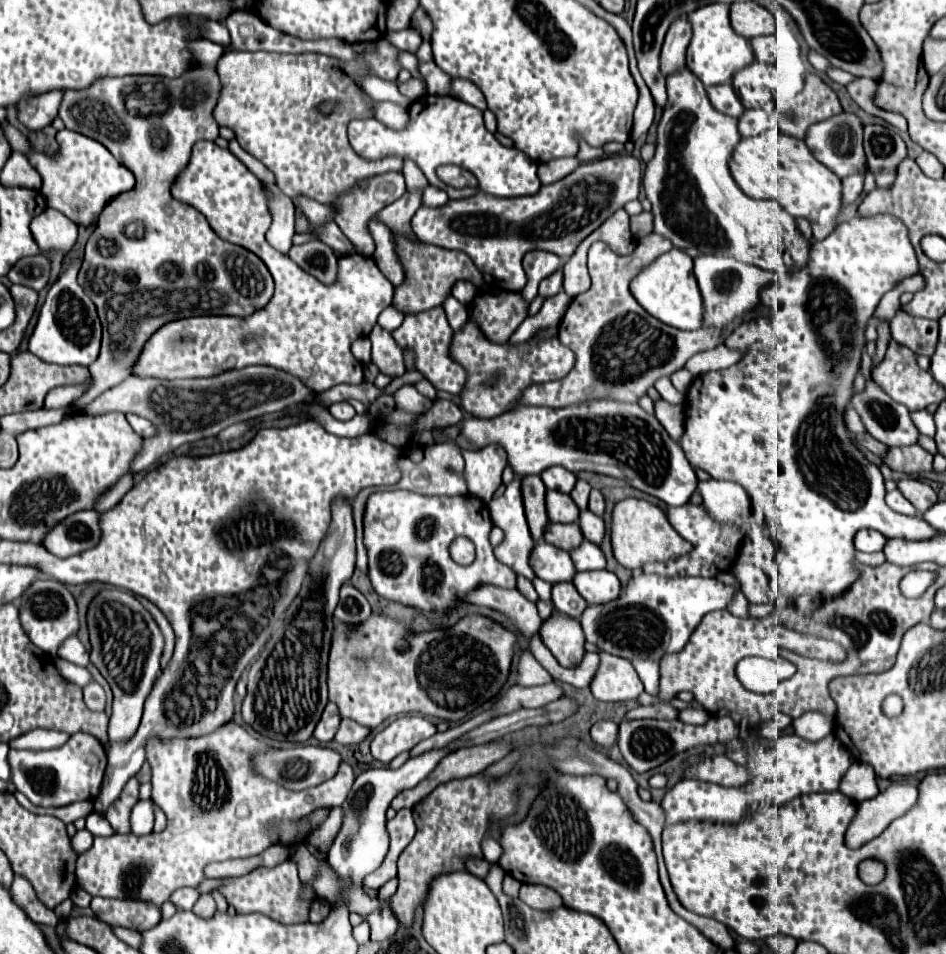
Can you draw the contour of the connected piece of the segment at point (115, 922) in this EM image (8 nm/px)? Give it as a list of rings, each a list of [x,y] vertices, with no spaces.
[[[92,897],[90,909],[94,915],[112,925],[112,927],[126,927],[126,929],[136,929],[136,931],[148,931],[156,923],[160,923],[160,909],[152,907],[150,903],[136,903],[130,899],[102,899],[102,897]]]

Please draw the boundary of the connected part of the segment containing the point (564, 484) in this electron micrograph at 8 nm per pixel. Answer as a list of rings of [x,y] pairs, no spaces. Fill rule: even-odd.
[[[548,467],[548,471],[542,471],[542,481],[546,479],[548,489],[556,489],[562,493],[570,493],[576,485],[576,475],[564,467]]]

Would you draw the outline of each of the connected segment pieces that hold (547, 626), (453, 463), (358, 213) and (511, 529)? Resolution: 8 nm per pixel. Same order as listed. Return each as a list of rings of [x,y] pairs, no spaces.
[[[550,615],[542,621],[540,637],[562,667],[576,667],[584,657],[582,627],[568,615]]]
[[[434,443],[432,447],[426,447],[426,455],[420,463],[412,463],[410,459],[400,459],[398,463],[402,477],[392,489],[408,489],[422,495],[466,495],[466,483],[462,479],[464,471],[464,457],[462,449],[456,443]]]
[[[384,173],[384,175],[374,175],[370,179],[360,181],[356,187],[348,189],[346,193],[342,193],[340,197],[336,197],[336,201],[332,201],[334,207],[334,221],[336,225],[342,229],[342,233],[352,241],[356,253],[372,257],[374,253],[374,241],[366,229],[366,223],[370,217],[374,217],[380,209],[384,209],[388,203],[394,203],[396,199],[400,199],[406,191],[404,185],[404,175],[402,173]]]
[[[520,475],[514,477],[514,481],[506,487],[504,495],[498,499],[492,499],[488,503],[492,523],[504,531],[504,541],[498,547],[494,547],[494,555],[496,555],[496,559],[500,559],[500,563],[508,565],[514,573],[524,575],[526,579],[534,579],[536,575],[534,575],[532,567],[528,565],[528,557],[530,557],[530,551],[534,547],[534,539],[528,531],[528,523],[524,517],[524,505],[522,505],[522,495],[520,495],[520,479],[522,479]]]

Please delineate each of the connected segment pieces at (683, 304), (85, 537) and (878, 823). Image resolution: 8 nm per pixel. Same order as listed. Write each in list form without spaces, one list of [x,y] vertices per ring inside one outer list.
[[[670,249],[660,255],[652,265],[644,267],[630,283],[630,293],[634,299],[658,321],[676,329],[700,329],[702,323],[702,299],[700,289],[692,271],[692,257],[682,249]]]
[[[92,509],[72,513],[44,535],[42,545],[58,557],[78,555],[100,541],[98,517],[100,513]]]
[[[894,783],[878,797],[864,801],[846,831],[846,845],[856,849],[879,836],[894,819],[906,815],[916,801],[918,789],[910,783]]]

